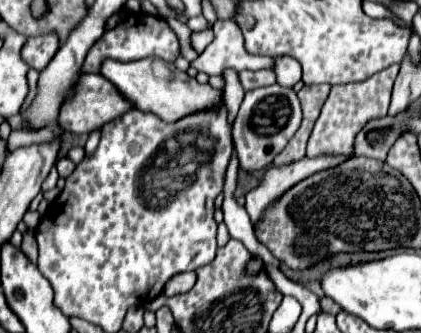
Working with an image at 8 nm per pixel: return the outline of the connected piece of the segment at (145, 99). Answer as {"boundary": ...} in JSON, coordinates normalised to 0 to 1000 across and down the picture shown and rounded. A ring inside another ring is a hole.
{"boundary":[[[340,174],[321,186],[249,180],[240,198],[240,222],[259,246],[268,246],[283,276],[321,312],[325,330],[359,336],[387,366],[430,360],[435,348],[454,348],[454,336],[473,330],[515,330],[530,312],[530,270],[511,270],[496,252],[473,252],[463,234],[420,210],[416,192],[387,186],[378,174]]]}

